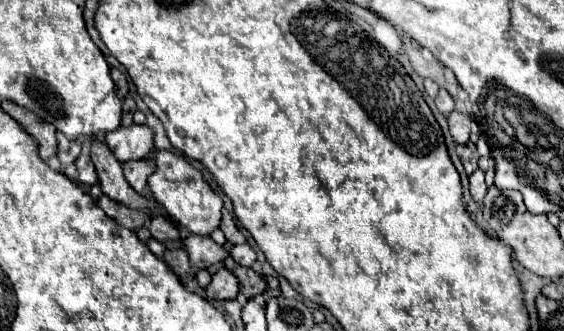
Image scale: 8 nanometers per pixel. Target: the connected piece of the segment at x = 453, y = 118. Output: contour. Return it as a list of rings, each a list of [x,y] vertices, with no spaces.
[[[452,112],[448,116],[448,124],[450,124],[450,134],[452,134],[454,142],[466,144],[468,136],[470,136],[470,118],[462,112]]]

